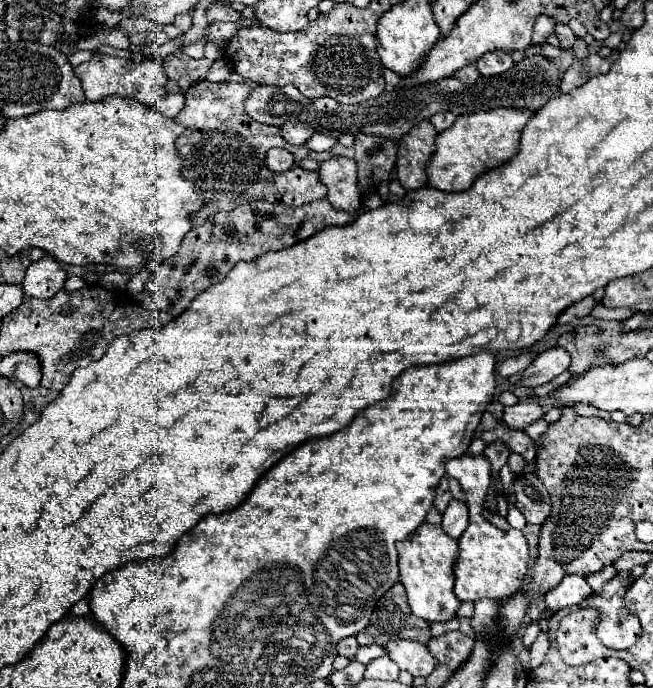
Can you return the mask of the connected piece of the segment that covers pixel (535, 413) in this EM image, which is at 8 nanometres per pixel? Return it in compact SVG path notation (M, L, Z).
M526 399L526 401L520 401L520 403L504 409L504 421L512 429L524 429L526 425L530 425L534 421L544 419L544 415L546 415L546 411L536 399L532 399L532 401Z

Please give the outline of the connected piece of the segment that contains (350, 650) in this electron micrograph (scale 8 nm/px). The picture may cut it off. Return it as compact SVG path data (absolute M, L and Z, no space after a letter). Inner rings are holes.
M346 637L344 641L338 643L338 655L342 657L348 657L348 659L354 659L356 657L356 651L358 651L358 641L356 637Z

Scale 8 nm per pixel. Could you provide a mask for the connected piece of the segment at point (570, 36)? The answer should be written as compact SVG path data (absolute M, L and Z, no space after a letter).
M558 25L558 27L556 27L556 35L558 35L564 51L572 49L572 45L574 45L574 41L576 41L576 35L572 33L572 29L570 29L568 25Z

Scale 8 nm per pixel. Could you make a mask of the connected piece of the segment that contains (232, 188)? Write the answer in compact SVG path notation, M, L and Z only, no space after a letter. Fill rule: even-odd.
M200 81L200 83L192 85L186 91L184 109L190 109L190 111L182 111L176 117L176 121L180 121L186 127L184 133L178 137L176 145L178 145L178 151L180 151L182 159L184 159L184 177L194 181L196 187L204 193L204 199L206 199L206 207L192 217L194 225L202 225L204 219L208 219L212 213L232 211L232 209L248 203L248 201L266 199L270 203L284 203L288 207L300 207L304 203L310 203L310 201L316 201L316 199L324 199L324 183L320 181L318 171L302 169L300 161L310 157L310 159L322 163L322 161L332 159L332 153L330 151L314 153L308 147L288 145L286 141L282 141L280 129L276 129L272 125L260 125L258 121L248 117L246 111L244 111L244 101L248 99L250 91L252 89L246 83L210 83L210 81ZM272 147L282 147L282 149L286 149L286 151L290 151L294 155L294 165L292 165L290 171L274 173L274 171L270 171L266 167L264 157L266 157L266 151L272 149Z

